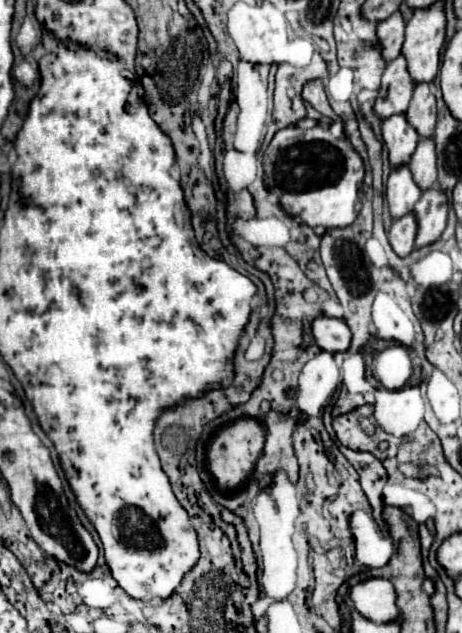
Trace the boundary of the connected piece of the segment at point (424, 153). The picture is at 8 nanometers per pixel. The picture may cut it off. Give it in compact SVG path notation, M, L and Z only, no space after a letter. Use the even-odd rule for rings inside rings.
M420 139L418 147L412 155L410 165L410 173L414 173L414 183L426 191L430 187L436 185L436 149L434 149L434 141L432 139Z

